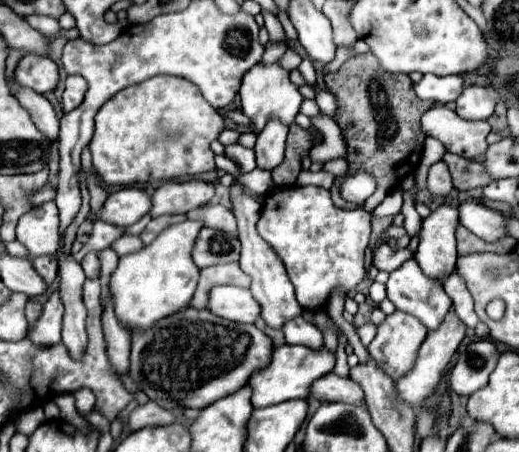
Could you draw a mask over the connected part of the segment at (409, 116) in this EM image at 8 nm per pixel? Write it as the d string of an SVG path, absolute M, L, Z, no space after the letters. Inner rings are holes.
M371 54L349 58L337 72L325 76L325 86L335 96L335 120L341 128L351 170L369 170L377 178L377 192L365 200L363 208L373 212L377 204L391 194L405 176L413 174L423 152L425 134L421 132L421 116L431 108L413 92L413 82L405 74L371 72Z

